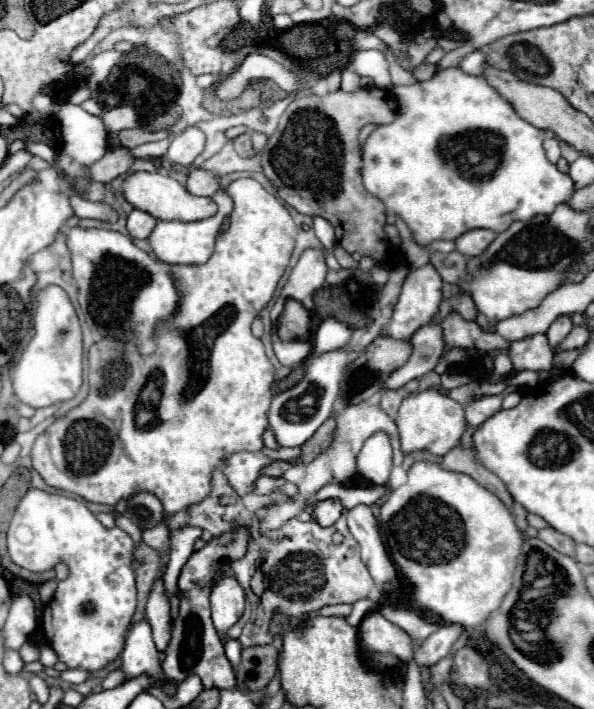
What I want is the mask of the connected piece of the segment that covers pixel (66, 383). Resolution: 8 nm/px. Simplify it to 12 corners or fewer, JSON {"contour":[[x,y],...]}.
{"contour":[[34,295],[34,337],[10,367],[38,409],[82,387],[82,331],[68,295]]}

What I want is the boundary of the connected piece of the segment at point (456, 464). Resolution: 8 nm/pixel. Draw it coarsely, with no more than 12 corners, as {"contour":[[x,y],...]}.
{"contour":[[458,445],[440,467],[470,475],[512,511],[504,483],[480,463],[474,449]]}

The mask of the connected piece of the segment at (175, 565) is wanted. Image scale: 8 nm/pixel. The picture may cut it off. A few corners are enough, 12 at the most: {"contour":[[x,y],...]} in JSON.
{"contour":[[198,527],[170,535],[170,559],[162,575],[164,595],[176,595],[182,565],[202,535]]}

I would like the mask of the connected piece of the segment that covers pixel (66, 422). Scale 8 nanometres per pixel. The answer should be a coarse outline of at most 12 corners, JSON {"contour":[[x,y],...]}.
{"contour":[[238,179],[204,265],[174,265],[156,353],[88,353],[32,447],[46,485],[168,515],[260,451],[274,367],[250,323],[296,237]]}

